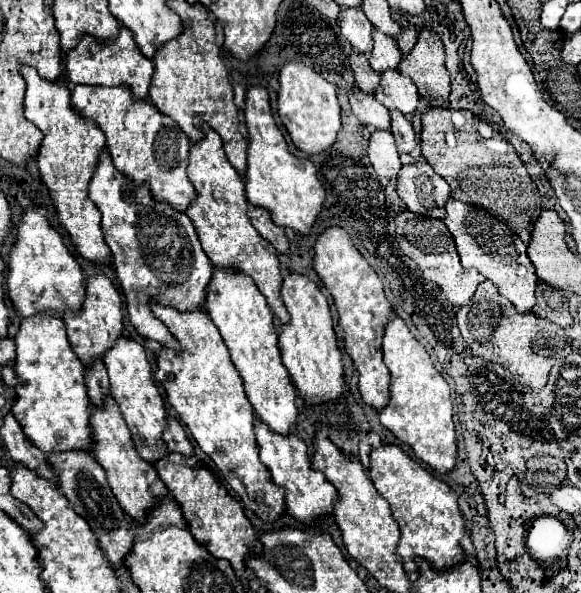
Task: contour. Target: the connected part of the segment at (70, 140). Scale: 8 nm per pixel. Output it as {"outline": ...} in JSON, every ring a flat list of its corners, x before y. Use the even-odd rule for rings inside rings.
{"outline":[[22,65,22,77,28,85,24,117,44,133,42,147,38,151,38,169,56,207,58,223,68,231,78,255,96,265,106,265,112,261,112,253,104,243,100,211,88,197,88,181,98,167,98,159,106,147,106,137,92,121,74,115,70,105,70,91,66,89,66,77,58,81,44,81,36,69,28,65]]}

